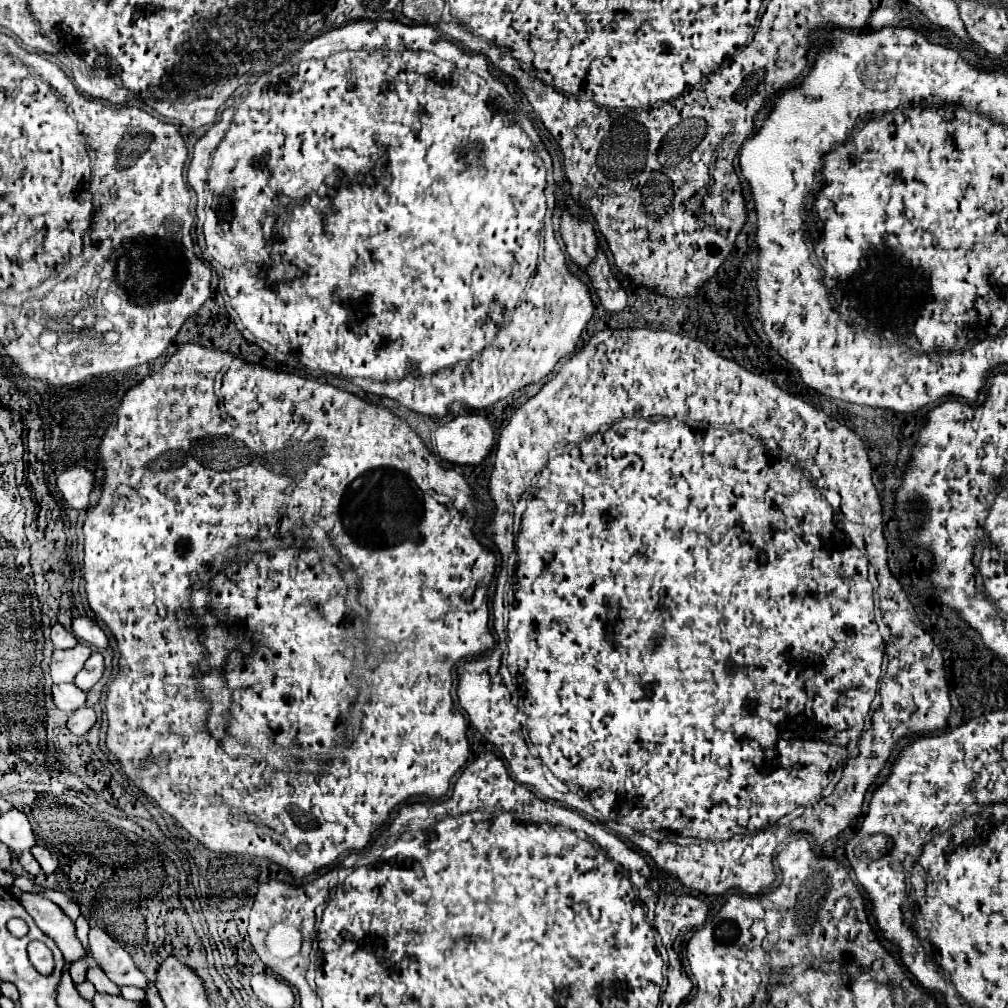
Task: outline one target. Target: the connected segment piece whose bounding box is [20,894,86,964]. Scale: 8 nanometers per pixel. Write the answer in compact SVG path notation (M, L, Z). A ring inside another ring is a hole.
M22 894L20 900L26 912L34 918L36 926L56 942L56 946L62 950L64 960L68 964L86 956L86 950L76 936L74 922L62 912L60 906L36 894Z

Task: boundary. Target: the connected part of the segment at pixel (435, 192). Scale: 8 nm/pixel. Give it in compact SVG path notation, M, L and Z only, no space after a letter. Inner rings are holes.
M354 20L342 28L320 34L298 54L294 54L290 62L284 60L266 74L267 76L261 78L254 76L248 84L238 86L218 110L216 122L209 126L190 130L176 120L162 119L157 113L159 120L174 123L187 148L194 150L188 168L188 182L200 198L208 196L204 200L204 210L196 210L197 245L202 250L205 261L224 280L226 294L222 296L227 312L249 342L262 348L273 359L286 360L287 363L290 354L298 358L306 368L346 378L367 393L376 394L371 391L382 384L384 394L378 396L398 400L402 406L424 416L446 416L452 402L462 402L470 408L486 408L506 398L514 390L546 378L554 370L558 360L568 356L576 348L586 322L594 314L590 290L566 268L564 254L552 225L555 198L544 196L544 162L536 154L526 132L516 124L512 108L514 102L508 94L504 94L507 88L501 78L490 74L489 62L485 56L460 50L454 42L446 40L440 30L428 24L404 26L400 22L388 20ZM440 50L444 60L436 56ZM454 64L470 72L462 72ZM220 124L226 124L224 134L220 134L218 130L222 128Z

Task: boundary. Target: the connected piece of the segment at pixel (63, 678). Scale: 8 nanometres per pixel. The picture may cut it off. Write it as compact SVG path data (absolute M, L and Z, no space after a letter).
M76 644L70 650L54 650L54 658L50 662L50 674L56 684L72 682L74 676L82 670L84 662L90 658L92 648L84 644Z

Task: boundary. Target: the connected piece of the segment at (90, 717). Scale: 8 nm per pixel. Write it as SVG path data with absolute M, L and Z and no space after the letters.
M88 706L80 708L78 712L72 712L68 722L66 722L68 730L72 734L76 734L76 736L84 736L86 732L92 730L94 724L96 724L96 712L92 708L88 708Z

